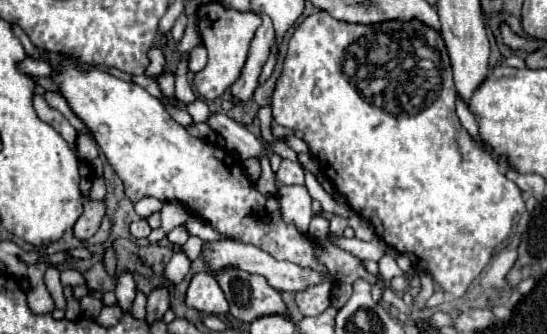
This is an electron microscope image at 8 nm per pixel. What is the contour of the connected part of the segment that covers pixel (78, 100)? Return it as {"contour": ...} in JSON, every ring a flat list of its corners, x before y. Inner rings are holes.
{"contour":[[67,57,65,63,57,67,53,81,61,87,61,95,67,99,73,113,89,127,107,161,121,177,125,195,133,203,143,197,155,197,159,201,179,201,195,217,207,221,217,233,225,235,227,239,255,245,275,259,321,271,325,279,319,285,297,291,295,303,303,315,319,315,331,305,331,289,335,281,329,275,327,267,321,265,315,255,315,239,307,233,301,233,291,223,285,223,277,201,273,213,265,209,267,195,259,193,255,183,251,183,241,165,241,159,225,151,223,161,221,147,193,137,183,125,173,121,163,103,151,97,143,87,115,79,99,69,79,71,73,57]]}

